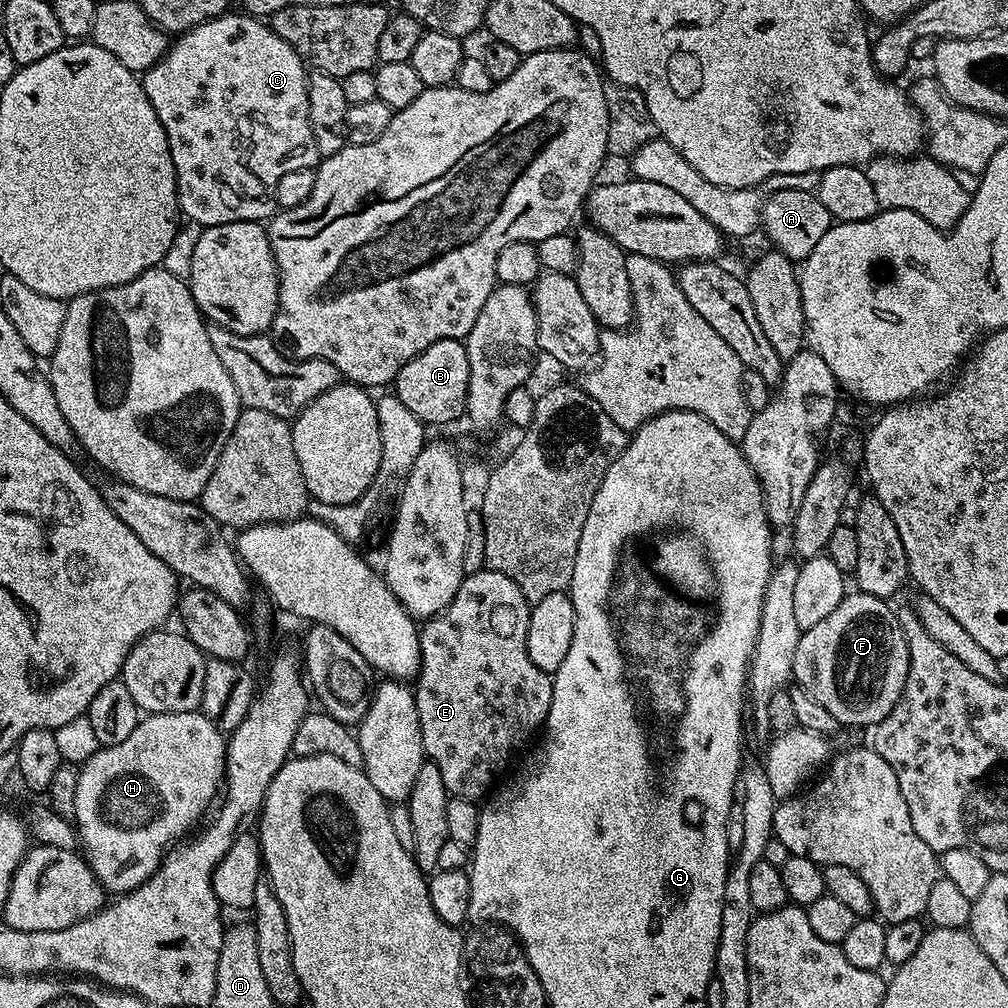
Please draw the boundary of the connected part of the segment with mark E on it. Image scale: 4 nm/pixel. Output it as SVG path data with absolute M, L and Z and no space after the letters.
M491 570L469 572L465 575L462 586L458 586L458 594L446 606L446 610L430 620L423 621L420 628L420 675L414 681L416 705L418 706L418 722L422 726L422 746L424 755L434 766L438 766L438 774L442 774L442 782L449 796L479 801L480 795L496 780L496 775L512 760L512 755L531 738L535 732L541 731L547 721L550 702L552 701L552 676L538 670L534 662L530 662L530 654L526 650L526 634L530 622L530 601L518 590L518 582L514 578L506 578L506 574Z

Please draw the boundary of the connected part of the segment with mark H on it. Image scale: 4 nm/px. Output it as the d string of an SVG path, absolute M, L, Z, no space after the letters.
M199 710L194 712L153 712L141 719L140 725L136 727L134 734L130 734L130 738L126 738L126 742L101 746L89 760L79 765L77 772L80 773L76 776L76 789L72 792L72 812L76 815L76 818L74 817L74 827L79 836L79 847L82 849L82 855L94 870L94 874L103 886L105 893L127 894L133 892L135 888L141 888L160 868L160 863L164 861L170 846L175 845L186 834L183 834L183 832L192 827L192 829L195 829L209 815L210 809L213 807L212 799L215 796L217 799L222 792L224 763L227 753L228 745L225 733L216 728L214 722L206 719L203 712Z

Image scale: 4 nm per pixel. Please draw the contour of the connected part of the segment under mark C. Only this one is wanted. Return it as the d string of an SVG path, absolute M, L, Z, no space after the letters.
M243 14L232 15L216 16L213 20L207 20L188 29L187 32L179 33L169 43L168 50L162 59L157 60L156 65L149 72L143 73L142 76L146 98L150 98L150 106L154 106L154 114L158 114L158 122L162 122L162 130L166 130L170 158L174 162L174 170L176 171L176 203L179 211L183 215L185 212L191 223L204 228L230 222L242 222L243 220L267 221L278 208L276 187L279 186L280 179L290 175L291 172L300 172L303 168L315 169L321 159L310 122L308 72L304 61L292 49L290 42L282 42L282 38L278 38L278 34L274 34L272 27L263 19Z

